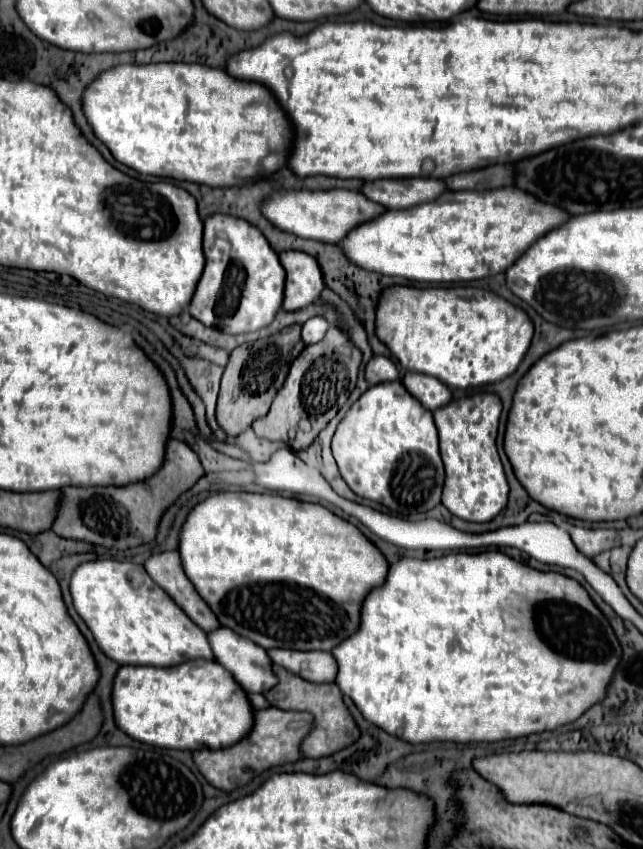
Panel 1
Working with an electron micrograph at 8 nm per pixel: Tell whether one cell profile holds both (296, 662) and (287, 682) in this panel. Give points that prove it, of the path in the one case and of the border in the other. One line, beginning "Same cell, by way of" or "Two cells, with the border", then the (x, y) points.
Two cells, with the border (273, 664), (281, 665), (284, 669), (303, 677), (305, 680), (326, 683), (336, 682)

